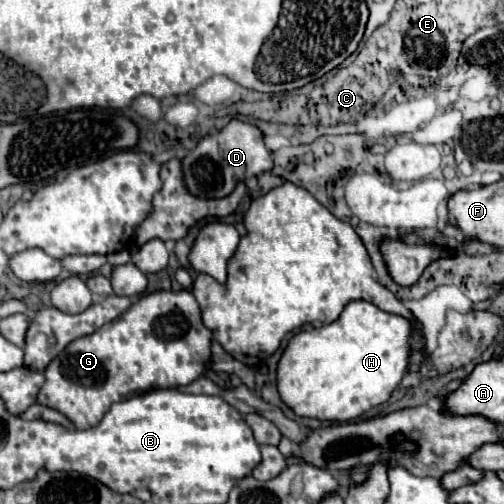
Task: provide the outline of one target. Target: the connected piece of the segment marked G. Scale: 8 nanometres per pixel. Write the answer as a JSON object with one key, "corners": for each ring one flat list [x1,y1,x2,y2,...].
{"corners":[[156,291,142,295,128,311,126,317,118,317,96,333,72,341,64,353,60,353,44,371,46,383,38,393,38,403,66,415,76,429,88,429,100,423,108,407,122,401,136,389,168,389,182,387,198,379,210,363,210,339,212,333,204,327,200,309,192,293,188,291]]}

